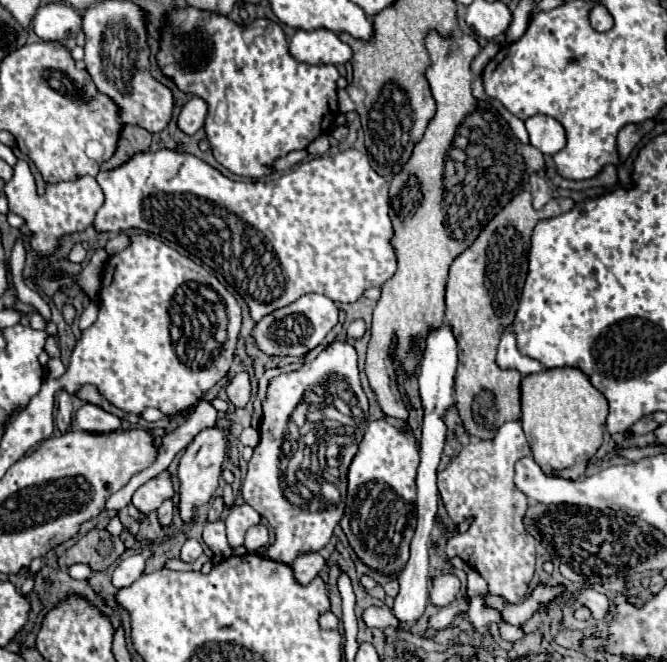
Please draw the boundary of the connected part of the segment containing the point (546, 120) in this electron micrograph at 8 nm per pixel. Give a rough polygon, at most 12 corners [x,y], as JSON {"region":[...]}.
{"region":[[552,116],[526,120],[530,144],[554,156],[566,146],[564,126]]}

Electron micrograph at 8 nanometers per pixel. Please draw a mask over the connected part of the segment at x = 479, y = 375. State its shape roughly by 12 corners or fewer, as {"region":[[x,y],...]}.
{"region":[[512,198],[450,266],[456,406],[470,436],[520,418],[516,370],[496,364],[530,234],[570,211]]}

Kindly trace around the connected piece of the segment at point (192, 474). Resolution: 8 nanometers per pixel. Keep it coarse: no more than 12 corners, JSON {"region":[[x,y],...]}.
{"region":[[222,428],[202,430],[178,464],[178,512],[190,524],[220,484]]}

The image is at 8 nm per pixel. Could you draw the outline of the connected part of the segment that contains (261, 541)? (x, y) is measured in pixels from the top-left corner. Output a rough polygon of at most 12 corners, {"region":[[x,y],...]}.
{"region":[[264,524],[248,528],[244,546],[254,552],[268,544]]}

